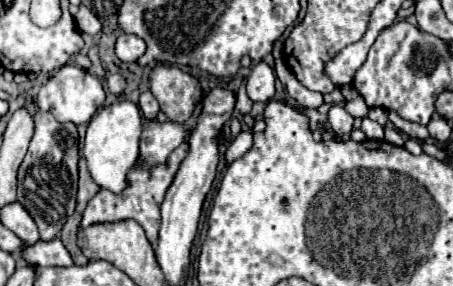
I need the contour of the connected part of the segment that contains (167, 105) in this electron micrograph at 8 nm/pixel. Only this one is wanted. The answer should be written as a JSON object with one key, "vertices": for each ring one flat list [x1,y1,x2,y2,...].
{"vertices":[[158,64,150,72,150,90,156,96,160,110,172,122,186,122,192,116,192,110,204,92,198,90,198,80,178,66]]}

